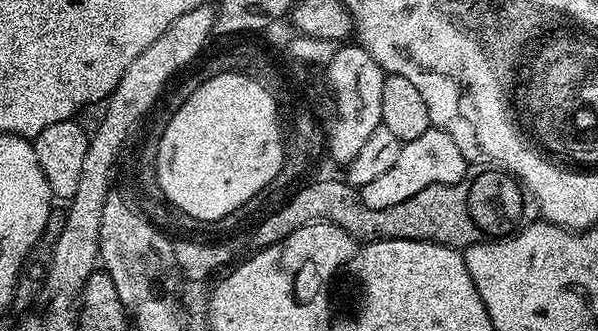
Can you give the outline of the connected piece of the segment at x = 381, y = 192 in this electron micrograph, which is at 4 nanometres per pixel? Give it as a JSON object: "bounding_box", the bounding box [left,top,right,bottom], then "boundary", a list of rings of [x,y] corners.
{"bounding_box":[359,128,467,208],"boundary":[[[431,128],[423,136],[404,143],[395,164],[383,176],[371,180],[371,184],[360,187],[359,193],[367,208],[391,208],[391,204],[403,204],[403,200],[411,200],[415,192],[423,192],[431,184],[455,184],[463,180],[466,169],[467,159],[459,152],[455,140],[447,132]]]}

